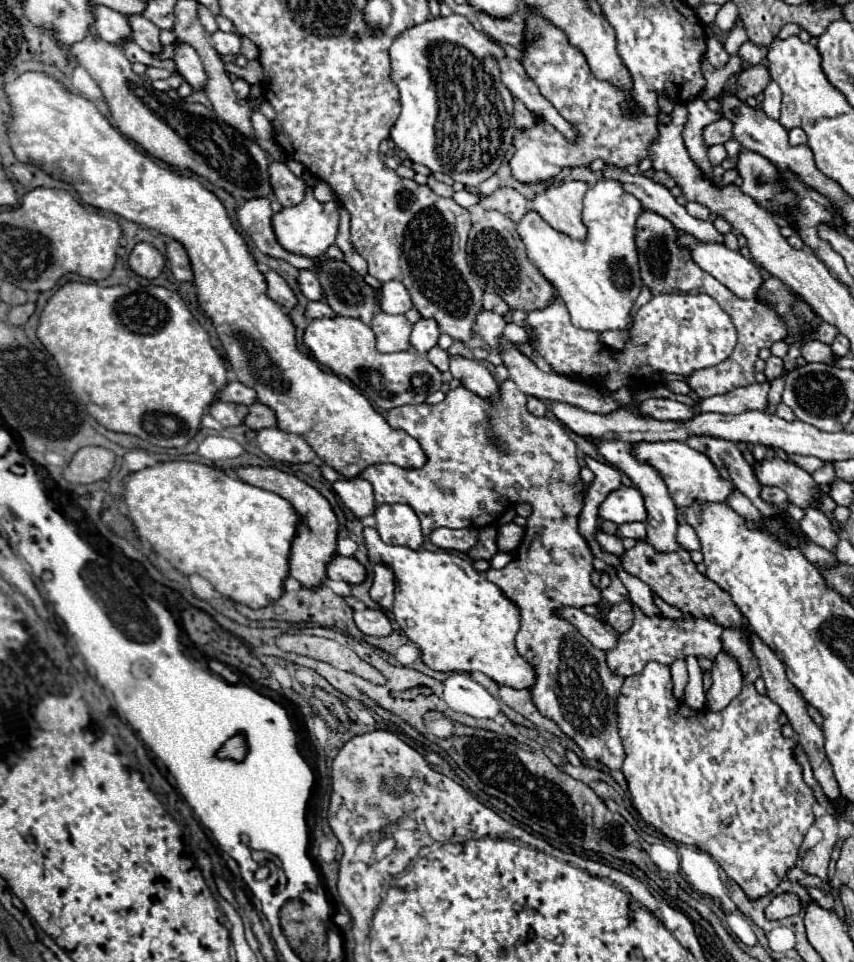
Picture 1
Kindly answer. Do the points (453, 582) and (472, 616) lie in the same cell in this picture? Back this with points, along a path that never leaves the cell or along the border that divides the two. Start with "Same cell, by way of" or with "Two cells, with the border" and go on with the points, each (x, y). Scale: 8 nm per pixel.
Same cell, by way of (468, 622)

